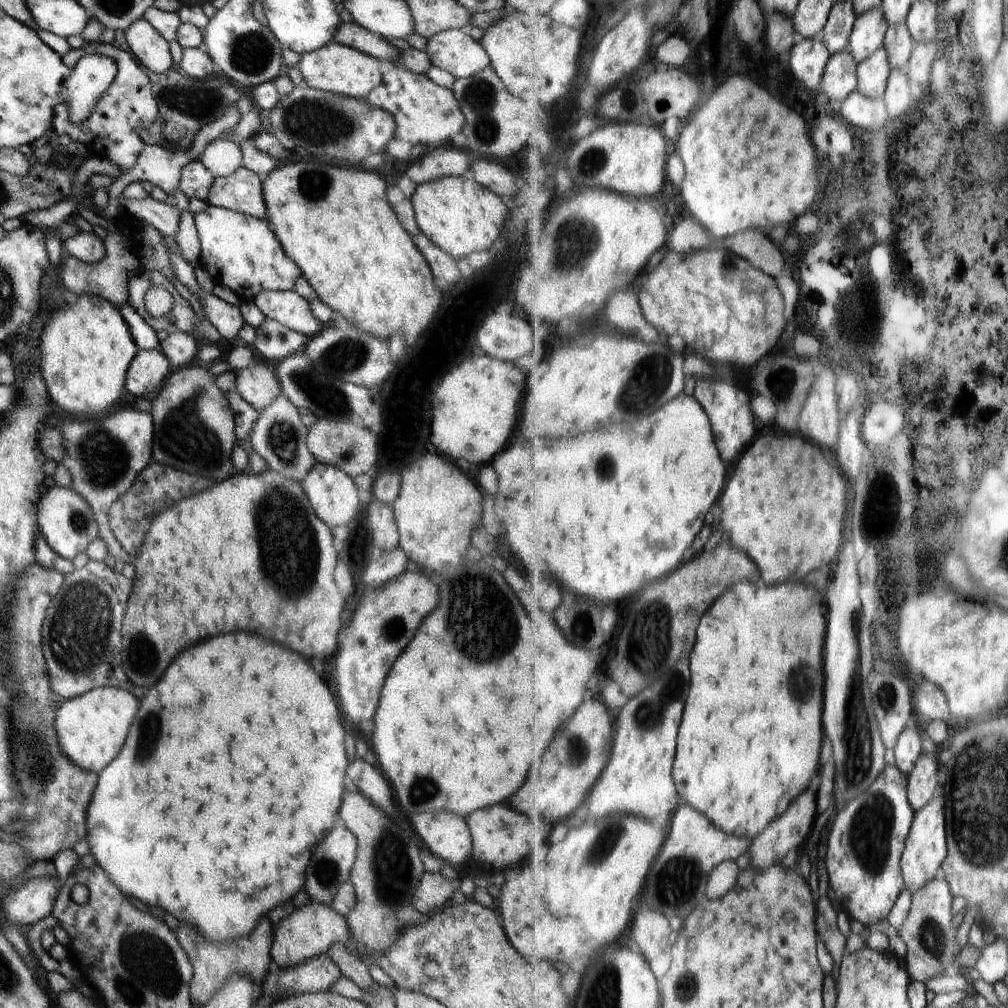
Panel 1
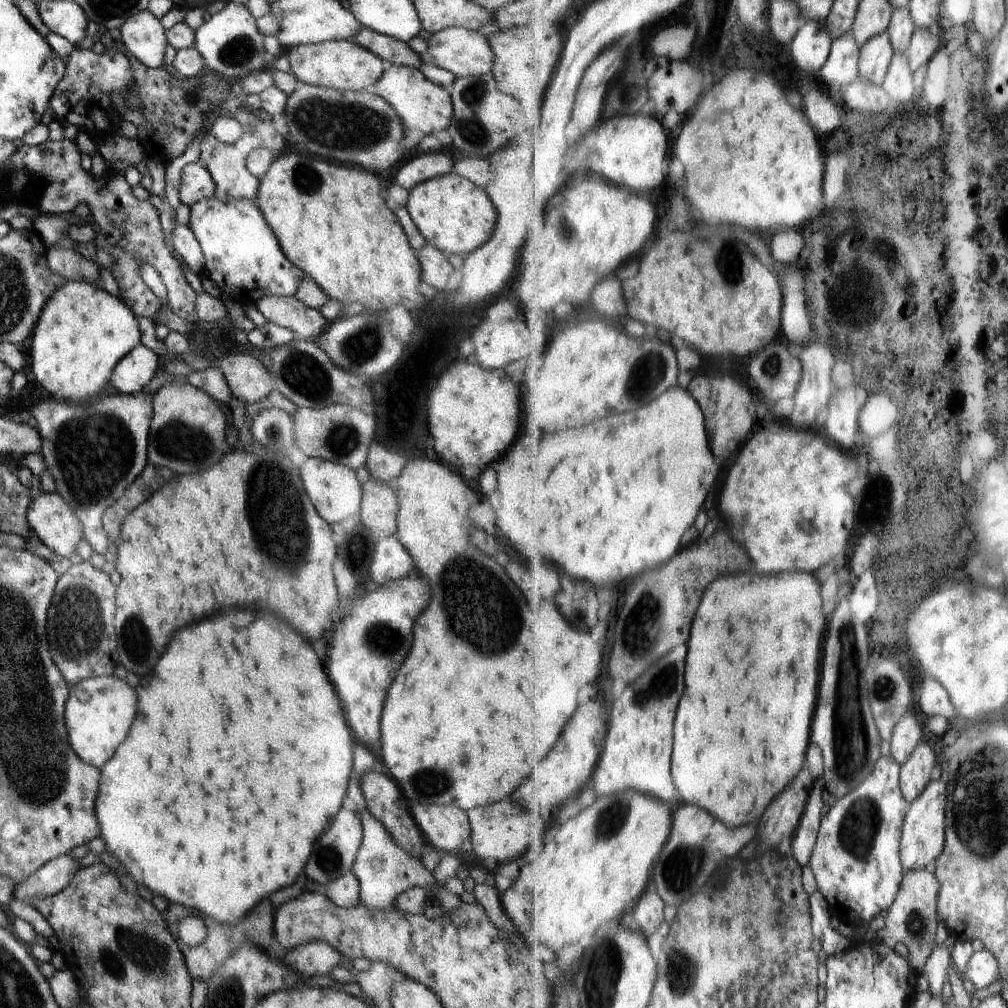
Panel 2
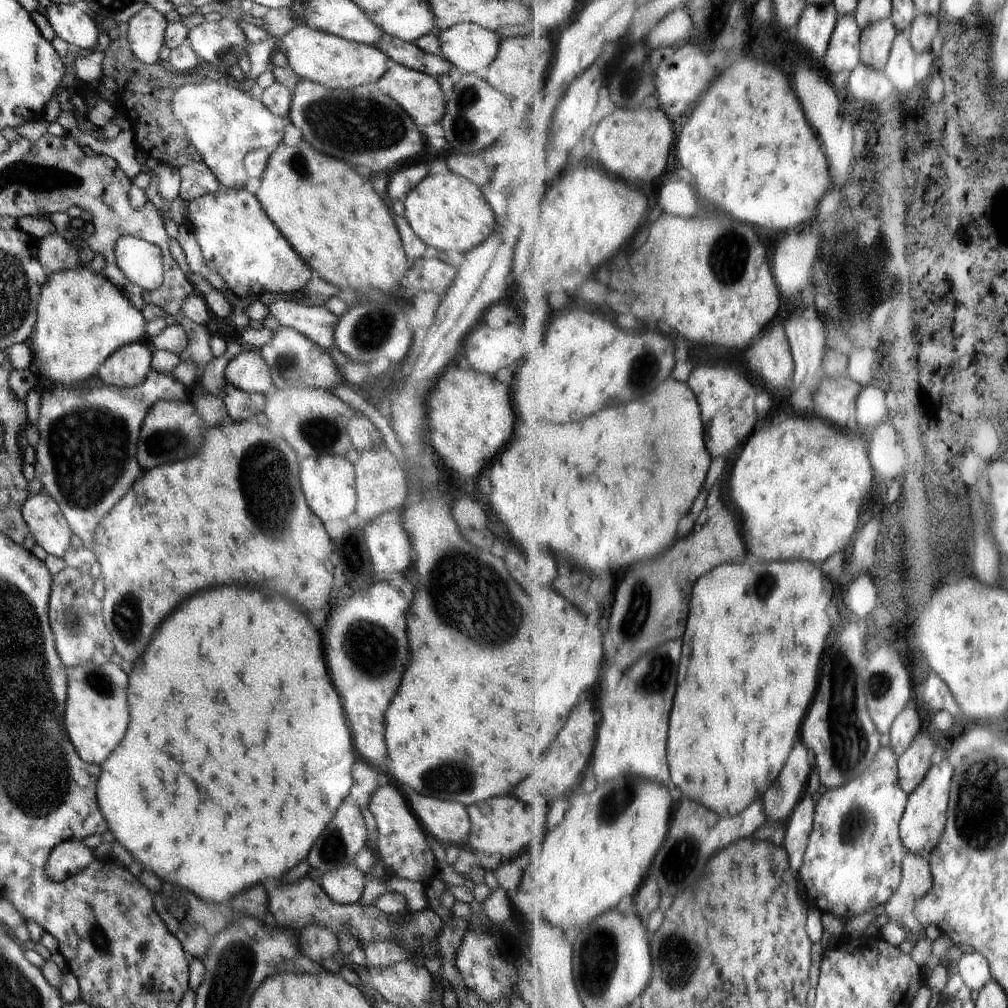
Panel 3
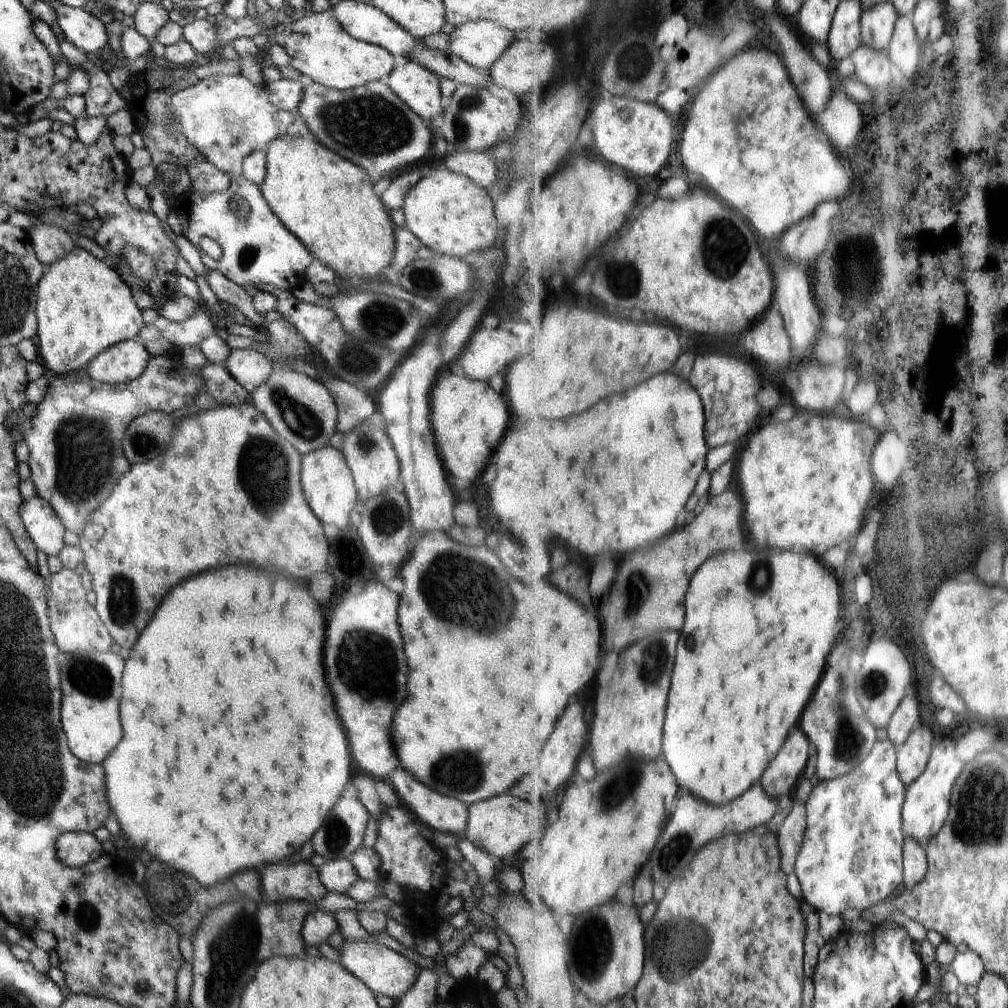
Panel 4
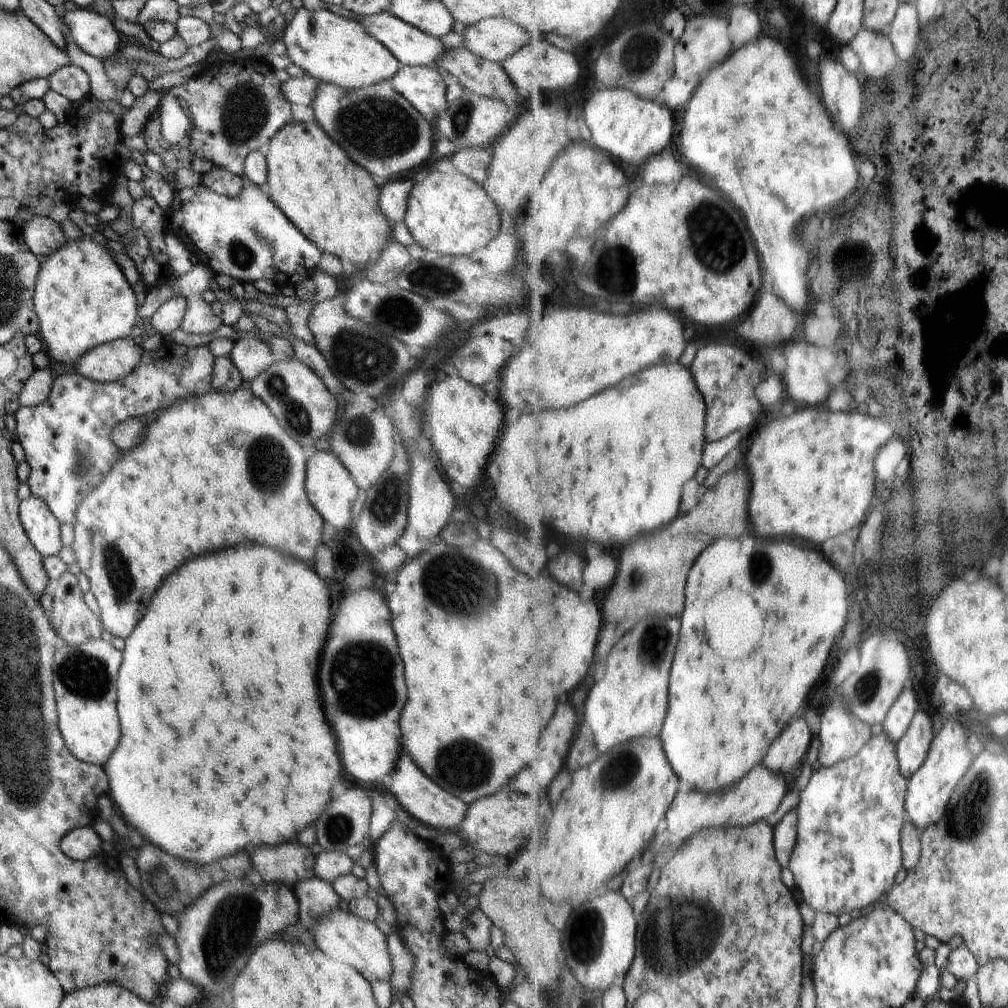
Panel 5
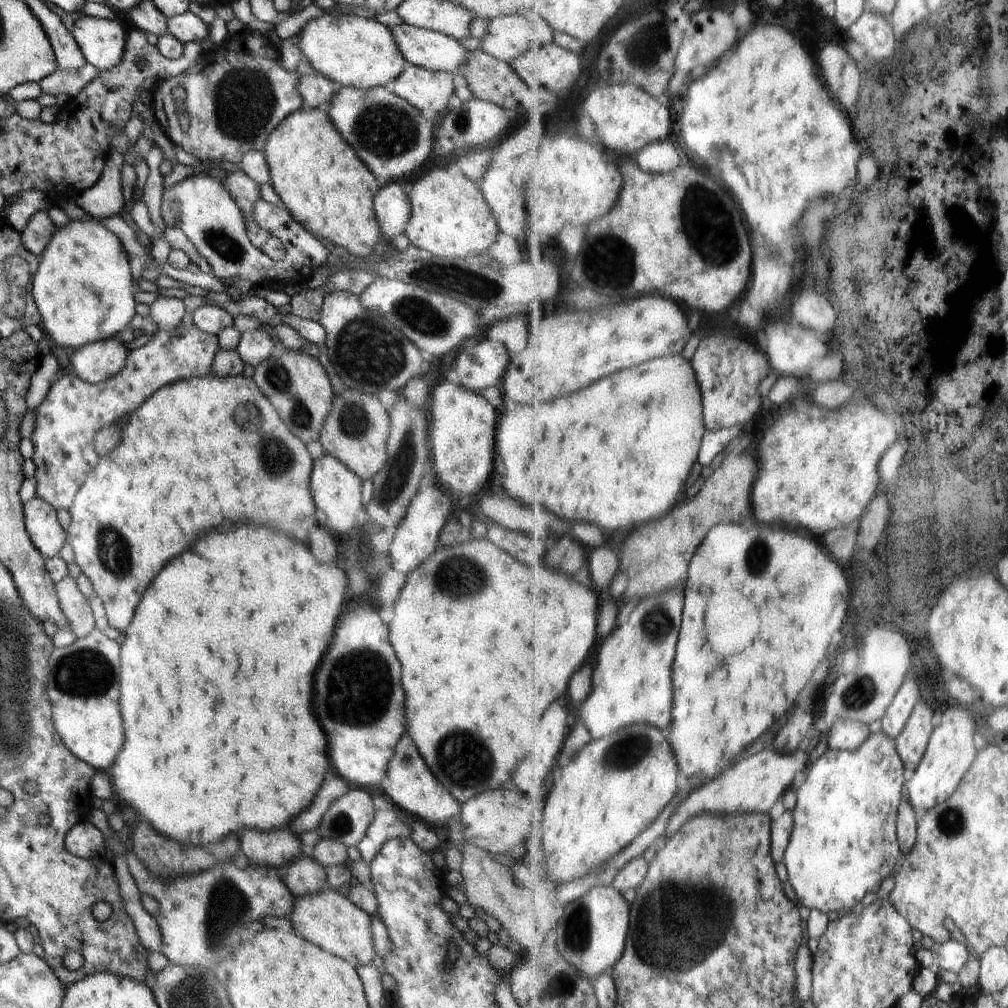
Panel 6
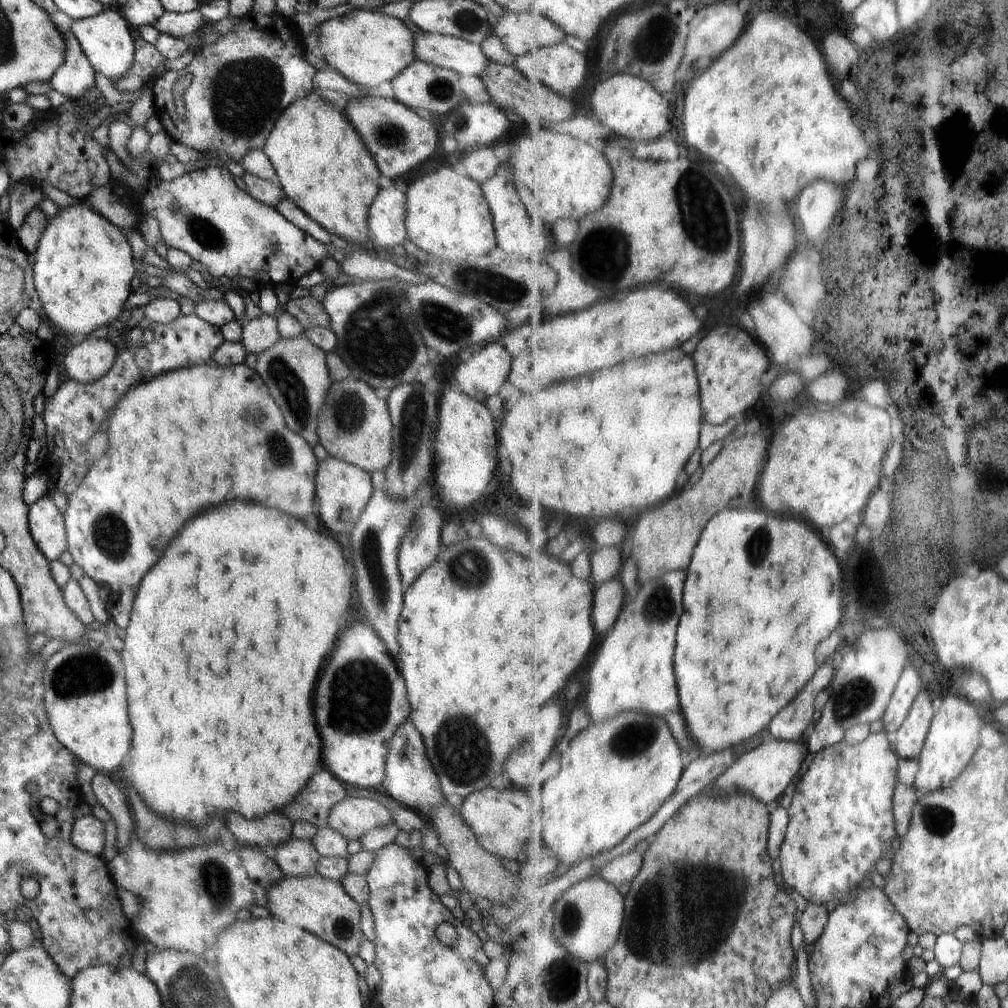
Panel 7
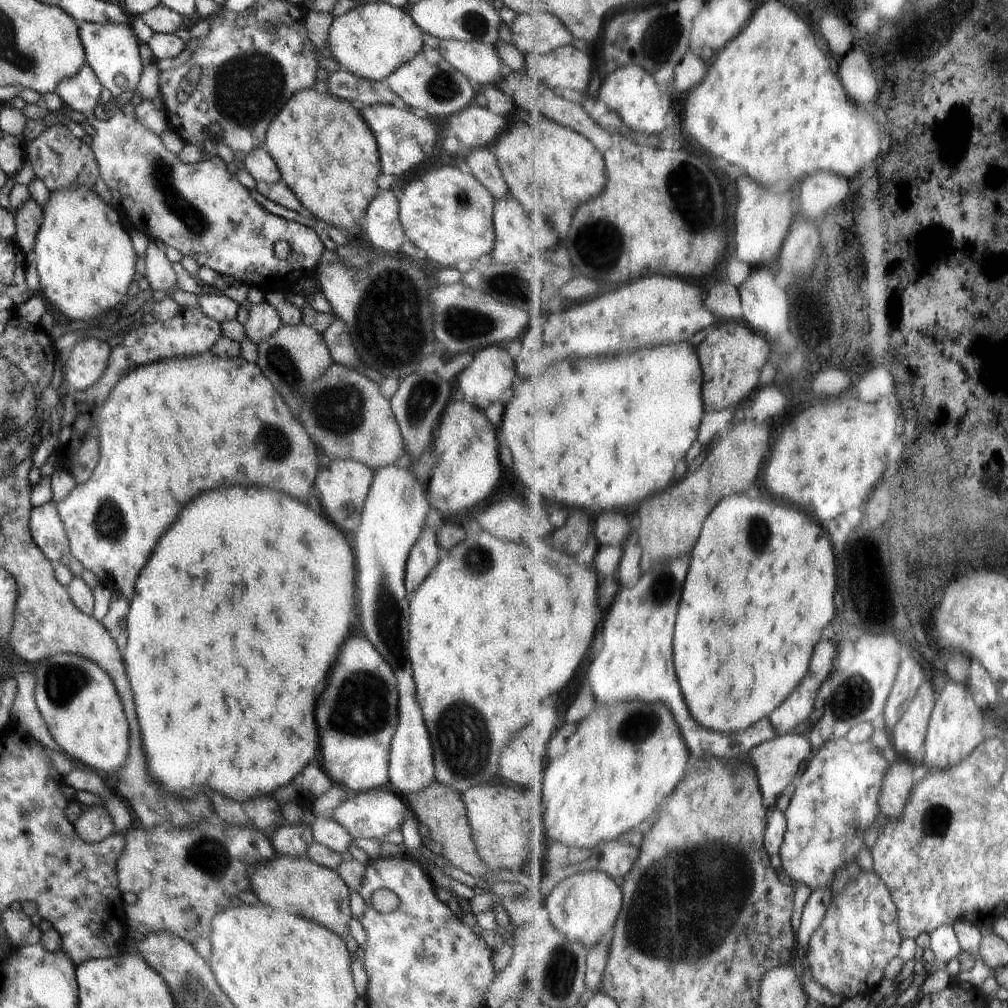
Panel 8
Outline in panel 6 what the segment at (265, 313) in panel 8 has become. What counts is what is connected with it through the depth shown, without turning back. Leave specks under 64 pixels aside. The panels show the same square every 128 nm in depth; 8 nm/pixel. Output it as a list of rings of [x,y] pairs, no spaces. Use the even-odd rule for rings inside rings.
[[[252,329],[241,333],[240,342],[236,347],[236,354],[246,365],[260,366],[262,362],[272,356],[274,350],[274,339],[270,338],[262,330]]]

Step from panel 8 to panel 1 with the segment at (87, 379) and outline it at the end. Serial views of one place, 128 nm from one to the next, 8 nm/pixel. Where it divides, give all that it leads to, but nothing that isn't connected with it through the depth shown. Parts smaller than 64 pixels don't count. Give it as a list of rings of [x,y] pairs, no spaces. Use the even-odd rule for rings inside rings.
[[[138,349],[138,354],[128,366],[124,388],[136,398],[148,399],[164,384],[171,373],[170,366],[167,356],[160,349]]]

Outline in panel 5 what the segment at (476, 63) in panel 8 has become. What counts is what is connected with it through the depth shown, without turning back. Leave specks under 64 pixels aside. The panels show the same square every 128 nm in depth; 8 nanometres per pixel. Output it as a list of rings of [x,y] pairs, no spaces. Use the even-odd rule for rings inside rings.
[[[388,12],[362,17],[358,22],[400,62],[401,66],[435,68],[441,57],[447,52],[438,38],[416,29],[415,26],[399,20]]]

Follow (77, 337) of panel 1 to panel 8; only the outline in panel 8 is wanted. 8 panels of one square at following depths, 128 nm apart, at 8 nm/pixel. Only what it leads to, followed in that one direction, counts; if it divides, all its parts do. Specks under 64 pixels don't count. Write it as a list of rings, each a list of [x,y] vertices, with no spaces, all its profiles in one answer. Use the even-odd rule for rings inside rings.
[[[76,186],[51,192],[43,208],[42,224],[33,246],[39,277],[40,294],[71,322],[84,321],[92,325],[101,321],[102,314],[122,304],[128,288],[138,278],[135,270],[137,254],[132,247],[128,229],[120,220],[119,211],[106,204],[92,188]]]

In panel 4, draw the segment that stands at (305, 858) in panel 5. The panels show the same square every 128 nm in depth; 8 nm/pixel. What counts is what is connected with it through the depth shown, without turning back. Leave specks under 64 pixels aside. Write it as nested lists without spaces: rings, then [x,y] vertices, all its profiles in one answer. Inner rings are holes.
[[[310,862],[268,864],[260,878],[261,888],[270,902],[317,902],[327,893],[316,867]]]

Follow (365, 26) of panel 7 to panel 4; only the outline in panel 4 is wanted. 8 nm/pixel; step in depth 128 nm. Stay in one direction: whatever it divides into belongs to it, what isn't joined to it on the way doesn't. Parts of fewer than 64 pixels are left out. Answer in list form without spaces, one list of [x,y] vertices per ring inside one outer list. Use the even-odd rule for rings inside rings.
[[[332,7],[322,13],[316,13],[311,9],[307,9],[307,13],[296,15],[295,20],[286,25],[282,32],[271,32],[270,38],[276,40],[276,43],[288,53],[292,68],[312,78],[314,83],[321,84],[338,90],[346,90],[354,87],[362,86],[374,81],[385,81],[388,74],[394,68],[395,56],[390,54],[384,48],[373,45],[363,40],[358,40],[350,36],[334,18]]]

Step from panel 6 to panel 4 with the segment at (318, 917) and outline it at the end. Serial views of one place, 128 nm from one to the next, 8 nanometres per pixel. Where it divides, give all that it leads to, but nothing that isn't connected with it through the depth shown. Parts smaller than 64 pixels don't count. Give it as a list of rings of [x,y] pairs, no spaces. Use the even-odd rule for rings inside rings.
[[[376,938],[368,942],[360,940],[345,940],[339,949],[340,962],[346,971],[350,972],[372,990],[375,995],[384,994],[395,1001],[404,996],[418,980],[418,969],[420,966],[414,964],[402,953],[393,951],[384,944],[379,944]]]

